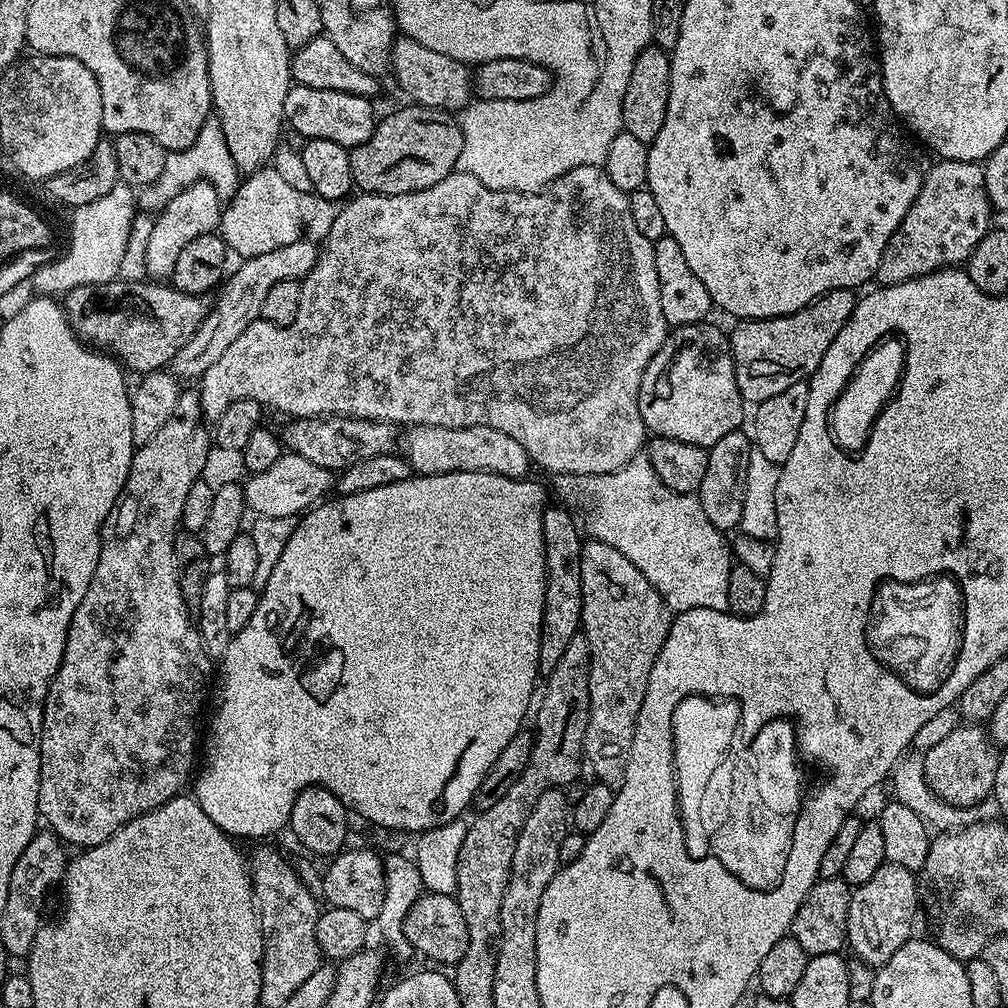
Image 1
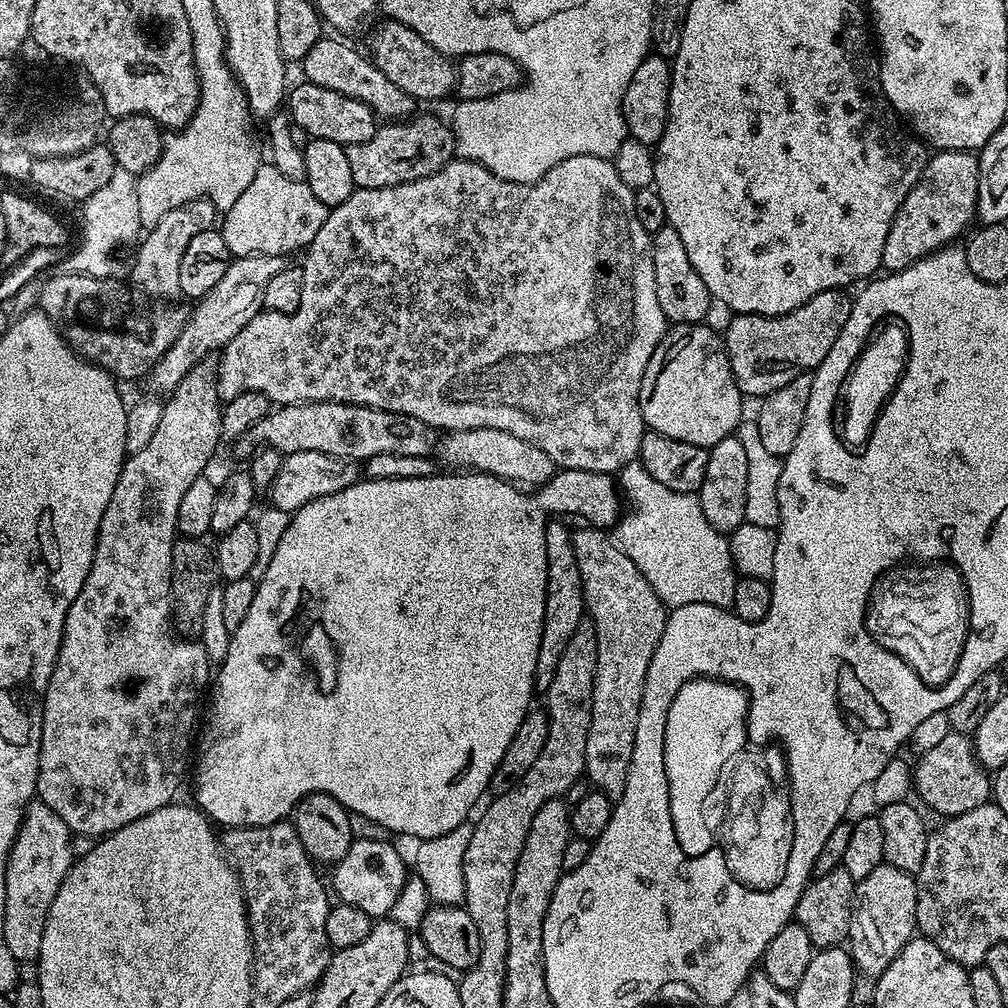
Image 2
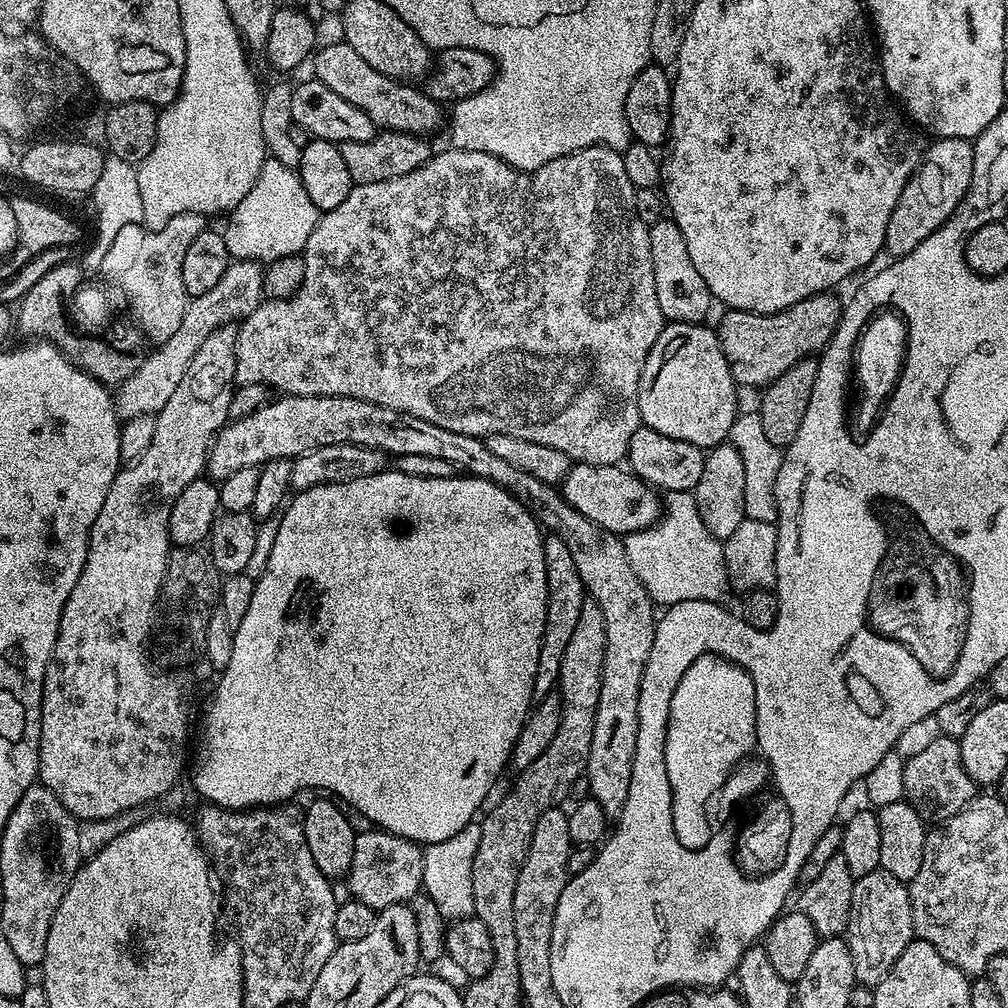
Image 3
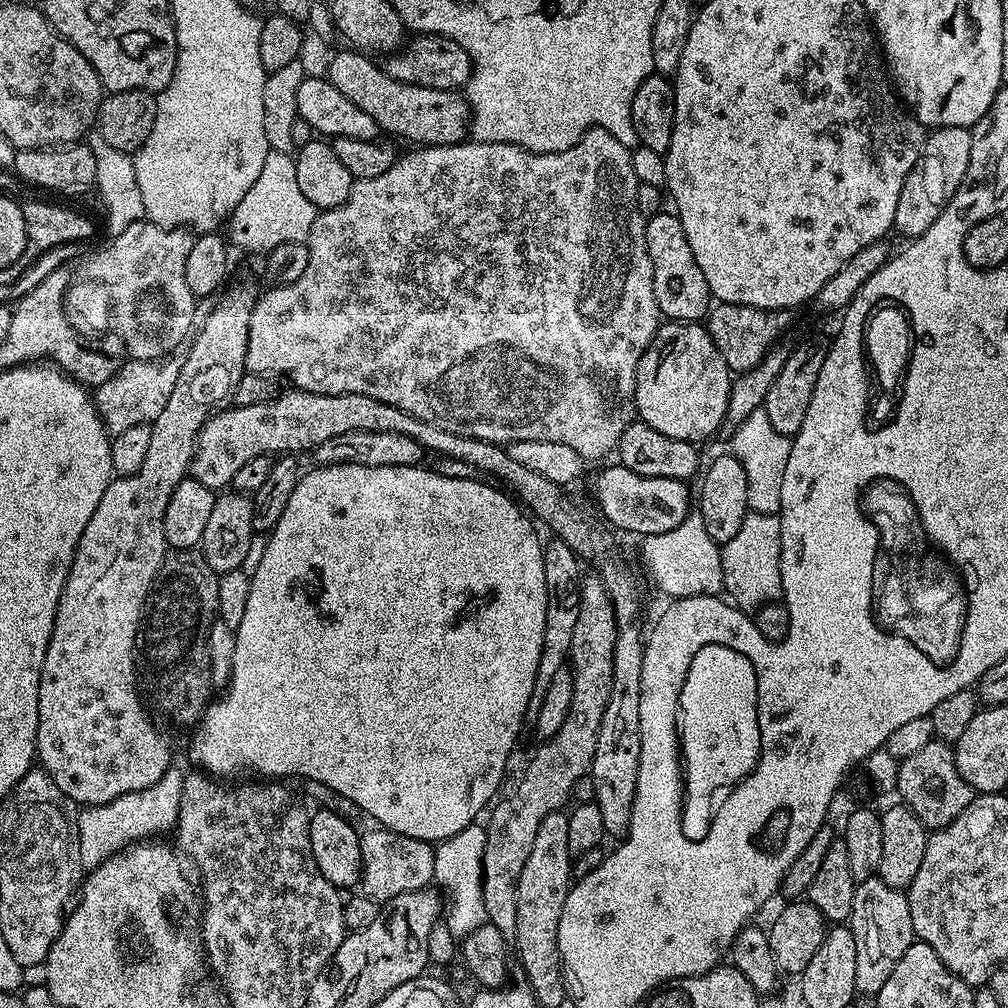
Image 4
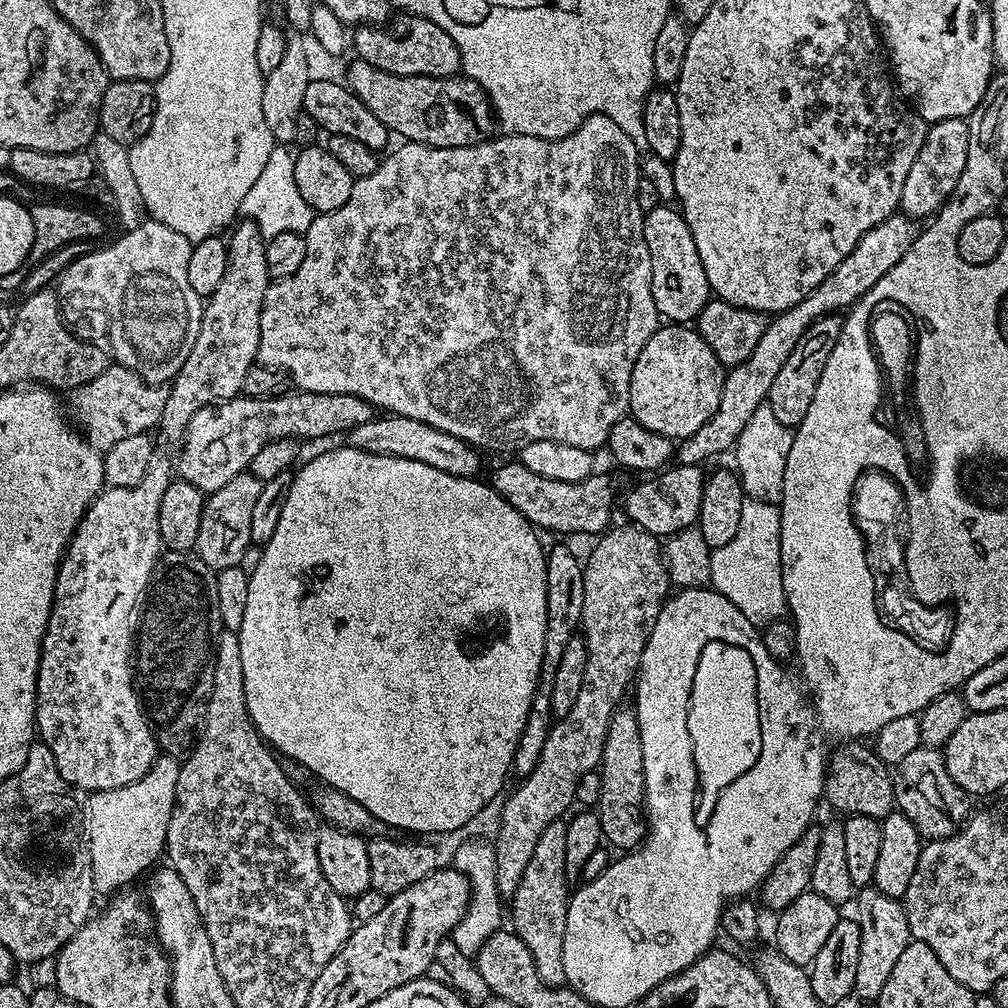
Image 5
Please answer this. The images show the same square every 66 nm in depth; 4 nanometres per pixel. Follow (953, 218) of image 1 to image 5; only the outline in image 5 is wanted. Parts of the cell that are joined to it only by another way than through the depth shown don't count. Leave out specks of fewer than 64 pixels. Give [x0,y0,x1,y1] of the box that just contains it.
[899,118,970,218]

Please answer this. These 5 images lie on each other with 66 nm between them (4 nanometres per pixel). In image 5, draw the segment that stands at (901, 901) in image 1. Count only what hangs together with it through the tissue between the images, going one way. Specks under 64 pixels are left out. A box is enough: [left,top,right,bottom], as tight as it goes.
[854,886,913,1001]

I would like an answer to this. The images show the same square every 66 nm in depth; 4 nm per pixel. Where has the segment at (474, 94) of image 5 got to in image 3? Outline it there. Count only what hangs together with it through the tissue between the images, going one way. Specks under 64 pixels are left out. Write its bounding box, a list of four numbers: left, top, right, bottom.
[311,43,444,137]

